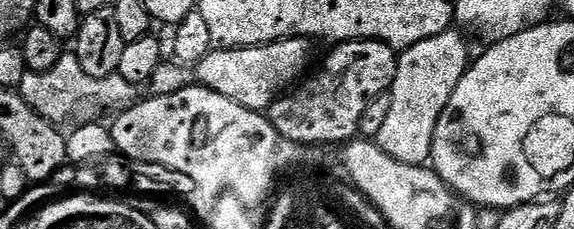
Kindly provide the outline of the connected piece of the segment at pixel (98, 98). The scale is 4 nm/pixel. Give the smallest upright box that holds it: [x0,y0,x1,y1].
[18,53,137,125]

